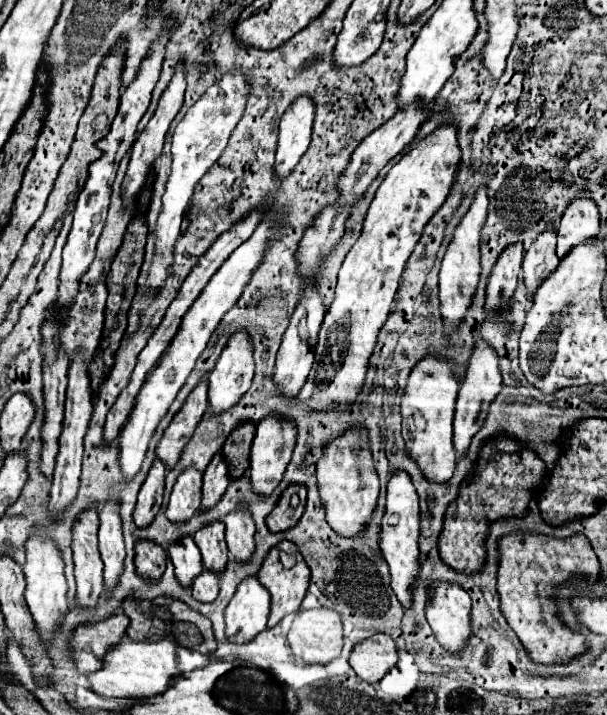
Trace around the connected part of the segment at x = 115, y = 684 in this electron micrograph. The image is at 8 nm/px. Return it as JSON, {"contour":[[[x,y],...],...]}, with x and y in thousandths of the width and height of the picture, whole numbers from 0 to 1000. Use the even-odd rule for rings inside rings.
{"contour":[[[267,894],[260,899],[221,899],[221,897],[211,897],[211,899],[214,902],[194,899],[181,905],[178,916],[171,919],[168,936],[142,944],[148,964],[158,972],[175,978],[191,978],[191,975],[234,978],[234,975],[250,975],[273,966],[280,961],[280,950],[287,950],[297,941],[290,933],[290,902],[280,894]]]}

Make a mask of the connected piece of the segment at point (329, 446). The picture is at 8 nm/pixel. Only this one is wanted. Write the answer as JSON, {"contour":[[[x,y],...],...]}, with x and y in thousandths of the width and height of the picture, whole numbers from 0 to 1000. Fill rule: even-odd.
{"contour":[[[580,594],[577,600],[560,606],[560,611],[550,611],[544,620],[537,620],[530,625],[530,639],[521,648],[521,667],[544,737],[563,751],[580,751],[596,743],[619,709],[619,695],[626,684],[616,639],[610,631],[606,600],[596,594]]]}

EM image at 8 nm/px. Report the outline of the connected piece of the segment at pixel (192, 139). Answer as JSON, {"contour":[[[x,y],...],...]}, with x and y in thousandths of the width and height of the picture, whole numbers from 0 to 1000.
{"contour":[[[372,102],[366,108],[366,113],[359,113],[356,119],[349,119],[303,161],[303,166],[293,172],[287,192],[283,192],[283,242],[280,250],[273,256],[273,270],[267,276],[267,298],[260,306],[260,317],[257,317],[257,359],[254,368],[247,373],[247,385],[244,385],[244,410],[260,407],[277,385],[277,373],[283,368],[283,345],[290,331],[297,329],[297,315],[300,315],[300,301],[316,278],[320,262],[323,256],[336,248],[336,242],[356,228],[356,222],[366,217],[382,180],[389,178],[389,172],[399,164],[402,155],[402,144],[405,144],[405,133],[409,133],[409,122],[405,122],[405,110],[399,102]]]}

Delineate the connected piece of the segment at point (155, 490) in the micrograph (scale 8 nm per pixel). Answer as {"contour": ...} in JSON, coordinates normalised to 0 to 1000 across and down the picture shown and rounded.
{"contour":[[[264,642],[250,645],[250,653],[244,659],[244,667],[227,690],[227,703],[221,712],[221,731],[227,737],[241,737],[254,720],[260,717],[267,706],[267,690],[270,690],[270,648]]]}

